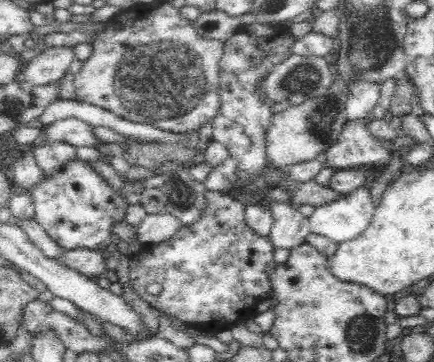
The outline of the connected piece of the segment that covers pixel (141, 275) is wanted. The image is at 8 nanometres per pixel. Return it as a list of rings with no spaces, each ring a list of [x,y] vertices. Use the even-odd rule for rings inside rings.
[[[222,188],[219,191],[210,191],[206,192],[206,203],[207,206],[202,212],[202,216],[197,222],[190,225],[184,225],[178,230],[178,233],[175,236],[172,236],[169,240],[165,242],[160,242],[159,244],[149,244],[141,243],[139,246],[133,245],[134,248],[138,250],[132,250],[133,252],[138,252],[138,254],[130,255],[130,282],[133,285],[135,292],[141,298],[148,302],[150,306],[160,310],[164,314],[170,316],[172,319],[180,321],[182,326],[190,331],[204,331],[204,332],[214,332],[224,328],[231,327],[233,324],[239,324],[244,321],[246,318],[250,318],[254,315],[254,307],[260,302],[264,295],[267,292],[271,292],[270,279],[268,279],[268,274],[271,270],[276,268],[277,263],[274,261],[274,246],[269,240],[268,237],[259,236],[256,232],[253,232],[245,222],[245,206],[242,205],[238,199],[230,197],[229,194],[222,192]],[[156,283],[160,284],[162,290],[159,294],[153,295],[146,291],[149,284]]]

